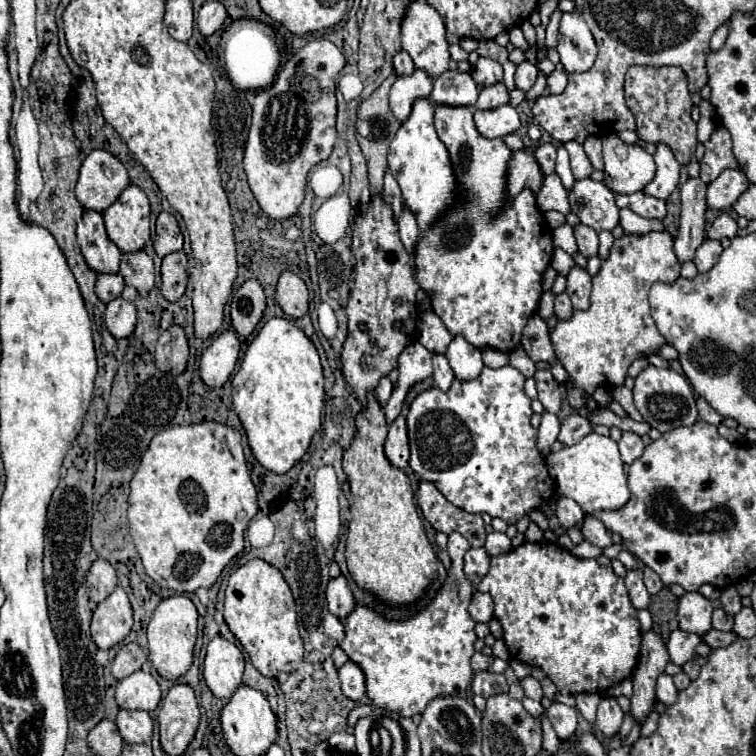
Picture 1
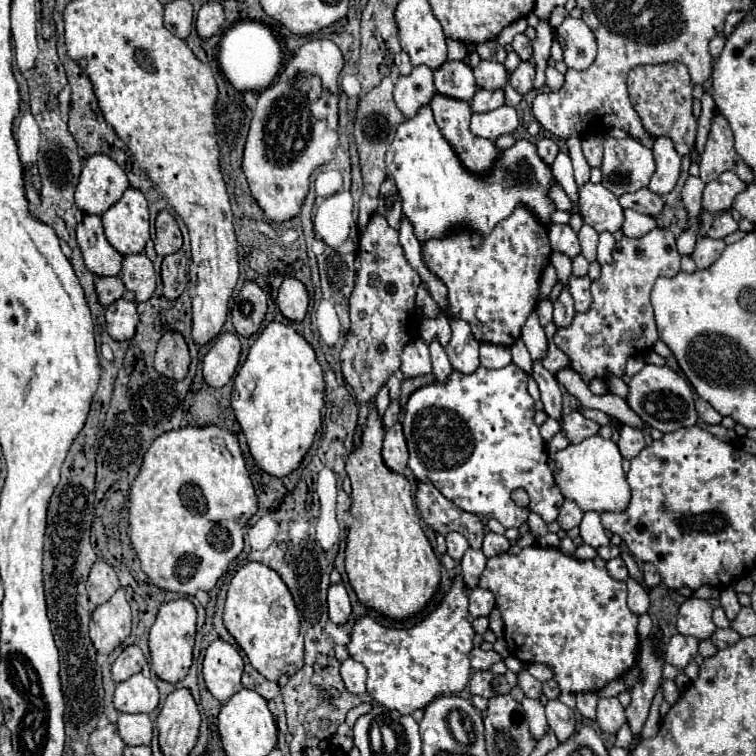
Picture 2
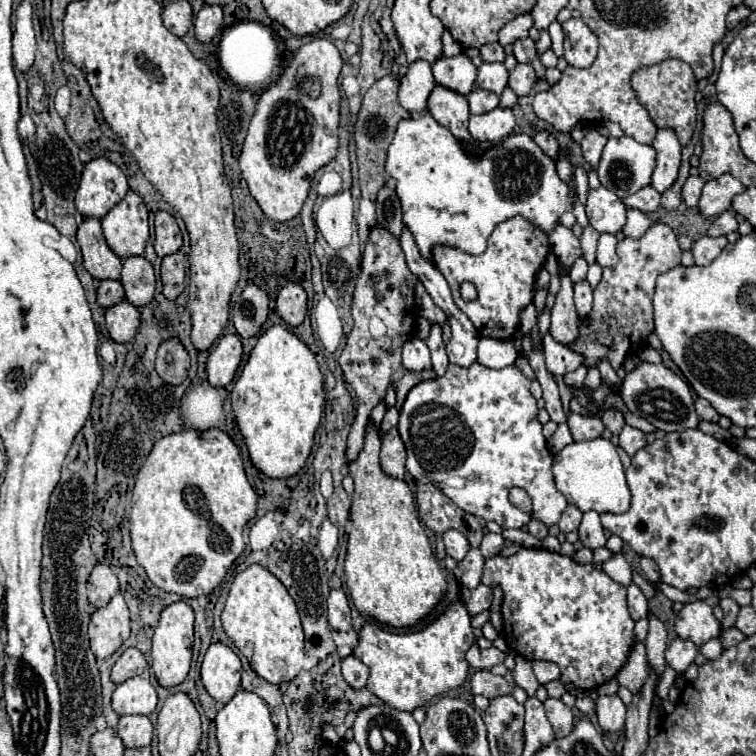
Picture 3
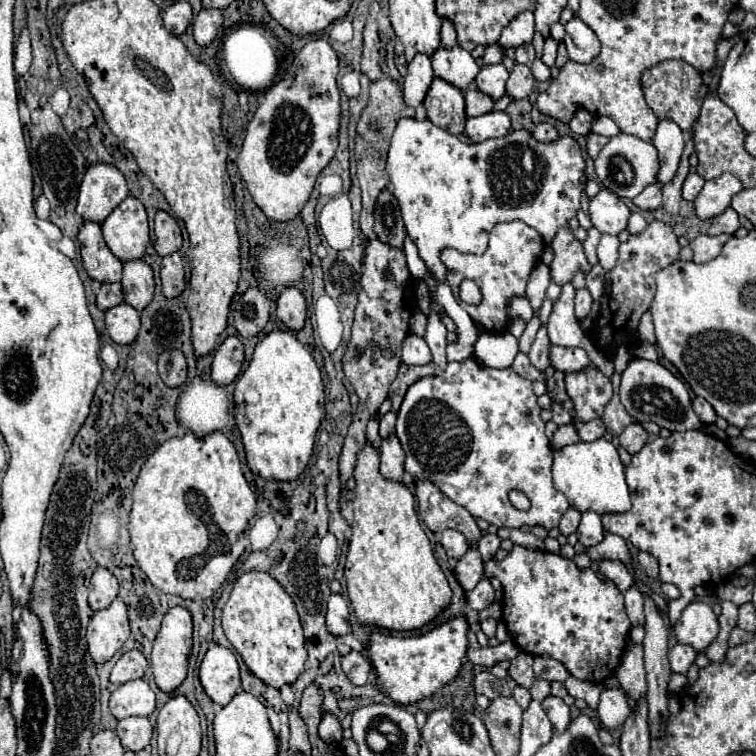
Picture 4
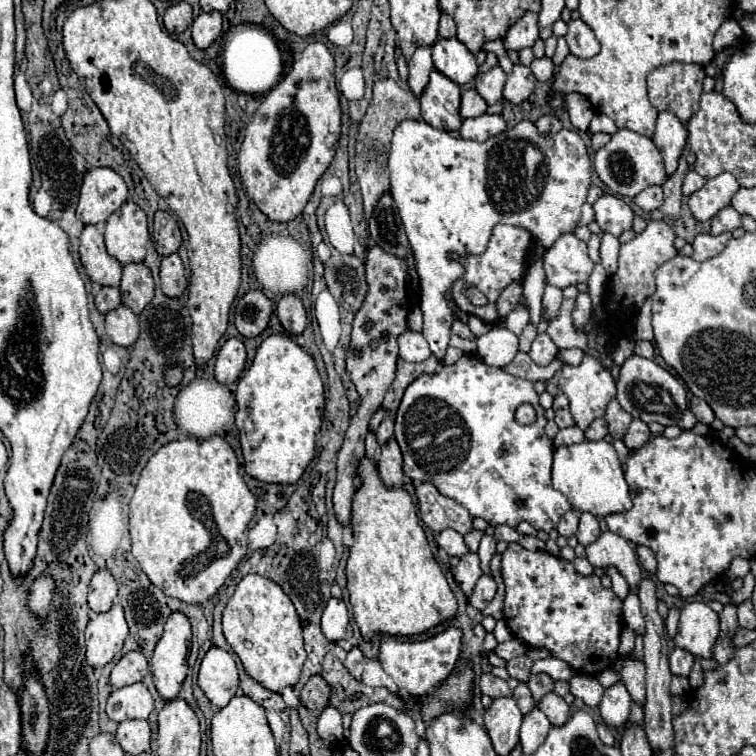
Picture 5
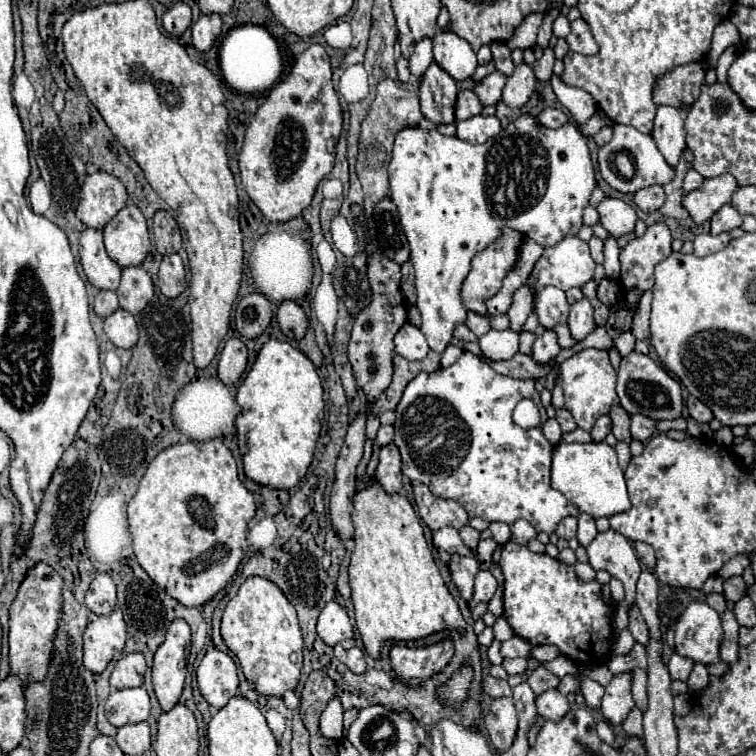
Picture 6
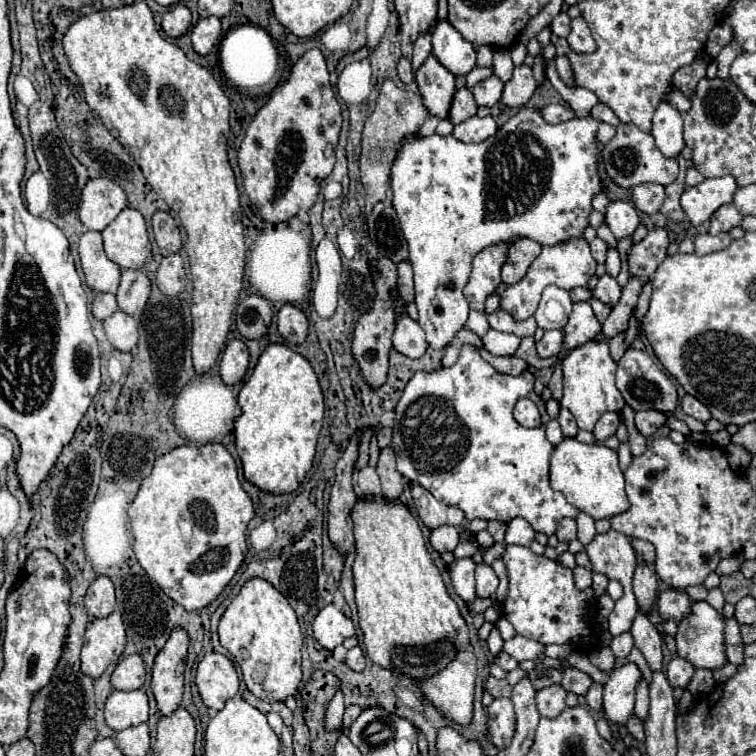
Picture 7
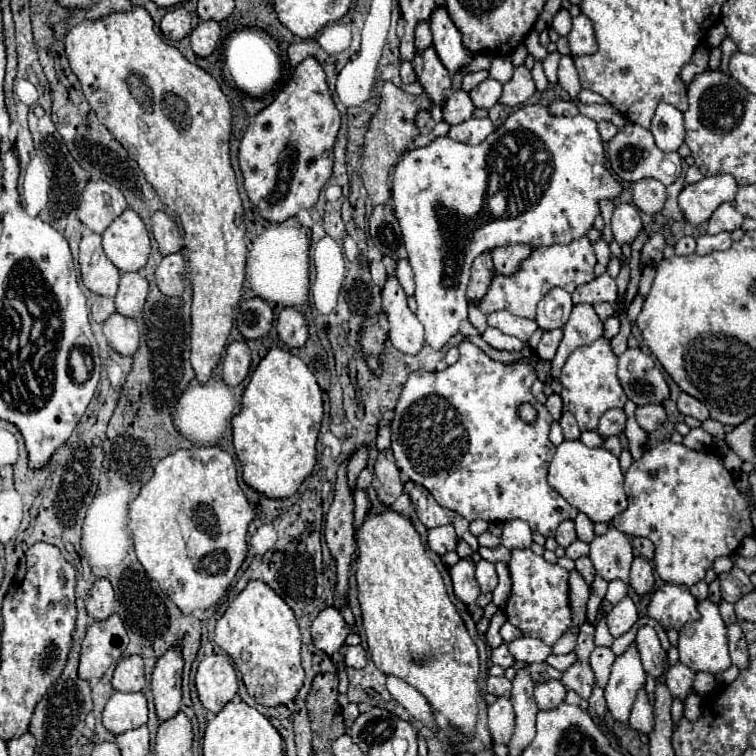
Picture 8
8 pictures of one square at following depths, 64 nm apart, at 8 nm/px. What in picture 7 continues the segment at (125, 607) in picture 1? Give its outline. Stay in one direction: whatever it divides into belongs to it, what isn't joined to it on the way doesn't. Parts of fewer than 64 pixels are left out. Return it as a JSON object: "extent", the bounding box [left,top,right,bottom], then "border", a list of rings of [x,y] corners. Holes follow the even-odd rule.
{"extent":[80,612,126,678],"border":[[[120,612],[90,622],[82,644],[80,670],[90,678],[100,678],[108,664],[116,662],[126,648],[126,630]]]}

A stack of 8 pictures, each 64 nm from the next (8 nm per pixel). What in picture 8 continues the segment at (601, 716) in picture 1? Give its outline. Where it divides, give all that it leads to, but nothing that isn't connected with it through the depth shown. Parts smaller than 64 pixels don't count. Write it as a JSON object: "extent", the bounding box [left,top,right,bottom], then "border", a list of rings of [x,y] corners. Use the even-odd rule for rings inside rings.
{"extent":[604,642,646,722],"border":[[[632,642],[624,654],[616,656],[608,686],[604,688],[608,710],[618,722],[628,722],[636,694],[640,688],[644,688],[644,684],[646,684],[646,670],[642,666],[636,642]]]}

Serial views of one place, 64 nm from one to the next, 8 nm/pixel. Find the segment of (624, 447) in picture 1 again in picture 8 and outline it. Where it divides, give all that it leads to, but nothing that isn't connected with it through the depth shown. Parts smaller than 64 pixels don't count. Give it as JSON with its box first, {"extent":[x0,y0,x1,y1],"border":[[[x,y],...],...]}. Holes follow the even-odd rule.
{"extent":[636,404,666,432],"border":[[[650,404],[650,406],[638,406],[636,408],[636,422],[644,432],[652,432],[656,430],[660,424],[664,424],[666,416],[664,416],[664,406],[662,404]]]}

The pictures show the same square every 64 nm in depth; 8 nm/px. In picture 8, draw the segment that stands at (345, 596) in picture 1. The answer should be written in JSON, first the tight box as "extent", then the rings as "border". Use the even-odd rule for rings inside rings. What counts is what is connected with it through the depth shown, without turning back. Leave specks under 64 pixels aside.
{"extent":[310,606,354,656],"border":[[[334,606],[322,610],[310,626],[314,646],[318,650],[326,652],[328,656],[332,656],[344,644],[344,640],[350,632],[354,632],[354,630],[344,622],[342,614]]]}

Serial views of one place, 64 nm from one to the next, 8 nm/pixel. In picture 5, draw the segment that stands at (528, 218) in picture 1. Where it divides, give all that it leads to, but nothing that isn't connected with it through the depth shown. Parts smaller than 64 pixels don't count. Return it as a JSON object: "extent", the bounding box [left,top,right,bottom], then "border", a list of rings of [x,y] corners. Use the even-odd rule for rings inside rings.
{"extent":[420,70,532,324],"border":[[[432,70],[430,82],[420,94],[422,118],[440,130],[458,130],[460,118],[460,86],[450,82],[442,72]],[[496,226],[494,232],[492,232],[492,238],[488,242],[488,248],[486,252],[478,254],[478,256],[462,256],[458,258],[464,266],[466,266],[466,272],[464,276],[454,284],[454,300],[456,304],[466,312],[466,314],[476,314],[480,316],[484,322],[492,322],[496,324],[500,320],[498,312],[496,312],[496,300],[500,296],[500,292],[506,288],[506,284],[510,284],[512,280],[520,280],[524,274],[526,274],[526,256],[528,256],[528,248],[530,248],[530,242],[532,242],[532,236],[528,230],[524,228],[518,228],[518,226]],[[468,286],[474,286],[478,292],[486,294],[488,298],[488,304],[486,306],[474,306],[468,302],[468,298],[464,296],[464,290]]]}

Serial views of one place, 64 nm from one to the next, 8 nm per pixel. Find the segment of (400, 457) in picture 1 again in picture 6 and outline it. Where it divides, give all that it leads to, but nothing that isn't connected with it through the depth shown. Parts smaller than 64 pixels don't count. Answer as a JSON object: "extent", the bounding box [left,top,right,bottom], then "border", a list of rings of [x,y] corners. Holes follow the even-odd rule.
{"extent":[376,444,402,494],"border":[[[388,444],[380,450],[380,464],[376,468],[376,478],[386,494],[396,494],[402,490],[402,472],[400,472],[400,452],[394,444]]]}

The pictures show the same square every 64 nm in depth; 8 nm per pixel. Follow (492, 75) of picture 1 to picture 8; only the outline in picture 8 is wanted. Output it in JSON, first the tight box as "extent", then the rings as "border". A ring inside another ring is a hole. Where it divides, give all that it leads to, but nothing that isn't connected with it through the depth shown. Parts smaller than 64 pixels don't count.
{"extent":[470,78,502,110],"border":[[[488,78],[486,82],[478,84],[478,86],[470,92],[470,98],[472,98],[472,104],[474,104],[476,108],[486,108],[486,110],[490,110],[490,108],[498,102],[500,94],[502,94],[502,84],[500,84],[498,80]]]}

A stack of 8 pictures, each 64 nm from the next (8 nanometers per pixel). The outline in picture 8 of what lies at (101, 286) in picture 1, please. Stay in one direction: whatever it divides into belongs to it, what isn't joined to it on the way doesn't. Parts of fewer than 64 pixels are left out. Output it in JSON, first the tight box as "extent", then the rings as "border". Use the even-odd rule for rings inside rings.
{"extent":[92,296,114,324],"border":[[[96,296],[96,300],[92,302],[92,318],[102,324],[106,318],[110,318],[110,314],[114,314],[114,300],[106,298],[106,296]]]}

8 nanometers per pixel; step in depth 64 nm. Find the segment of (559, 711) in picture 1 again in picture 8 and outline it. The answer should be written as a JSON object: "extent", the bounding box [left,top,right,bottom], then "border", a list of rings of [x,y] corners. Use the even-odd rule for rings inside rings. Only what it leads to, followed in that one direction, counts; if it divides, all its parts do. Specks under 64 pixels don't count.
{"extent":[534,680,566,710],"border":[[[548,680],[548,682],[536,682],[534,684],[534,700],[540,710],[556,708],[560,702],[564,702],[566,688],[560,680]]]}

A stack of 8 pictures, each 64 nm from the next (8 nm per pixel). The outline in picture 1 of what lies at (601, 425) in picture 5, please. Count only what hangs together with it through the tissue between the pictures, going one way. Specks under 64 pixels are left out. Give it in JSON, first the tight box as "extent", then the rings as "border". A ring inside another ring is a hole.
{"extent":[558,414,592,446],"border":[[[570,414],[564,422],[562,422],[562,430],[560,430],[560,436],[558,440],[564,444],[564,446],[570,446],[570,444],[576,444],[580,442],[584,436],[588,436],[592,432],[592,424],[586,416],[582,414]]]}

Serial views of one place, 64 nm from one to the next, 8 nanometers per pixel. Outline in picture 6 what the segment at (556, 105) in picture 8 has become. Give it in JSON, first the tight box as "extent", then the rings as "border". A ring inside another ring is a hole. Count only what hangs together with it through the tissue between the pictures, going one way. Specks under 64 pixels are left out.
{"extent":[538,108,568,128],"border":[[[546,108],[538,118],[546,128],[560,128],[562,124],[568,122],[568,116],[560,108]]]}

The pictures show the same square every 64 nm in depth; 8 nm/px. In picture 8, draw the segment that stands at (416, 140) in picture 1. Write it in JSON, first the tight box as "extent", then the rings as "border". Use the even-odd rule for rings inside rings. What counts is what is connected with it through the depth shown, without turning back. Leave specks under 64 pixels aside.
{"extent":[392,104,624,350],"border":[[[526,104],[520,110],[516,110],[512,116],[508,116],[482,144],[478,146],[470,146],[470,144],[462,144],[456,140],[450,140],[448,136],[444,138],[436,138],[430,146],[426,148],[416,148],[416,150],[408,150],[402,160],[396,164],[394,174],[392,174],[392,190],[394,190],[394,212],[396,218],[400,222],[402,228],[402,238],[404,238],[404,246],[408,250],[408,262],[414,270],[414,280],[416,280],[416,300],[418,300],[418,310],[416,316],[422,322],[424,330],[426,330],[426,344],[430,344],[434,350],[440,350],[458,330],[460,330],[460,322],[464,322],[468,318],[468,300],[466,300],[466,288],[470,282],[470,268],[476,256],[480,256],[482,252],[494,250],[498,246],[510,246],[510,244],[528,244],[528,246],[554,246],[554,244],[570,244],[572,240],[586,236],[588,230],[594,224],[594,218],[600,214],[600,200],[616,200],[624,186],[620,184],[618,178],[614,178],[614,174],[606,168],[606,150],[604,150],[604,142],[598,134],[598,124],[582,114],[576,114],[572,118],[568,116],[554,116],[550,114],[548,106],[542,104]],[[502,192],[502,214],[498,214],[494,208],[490,210],[490,202],[494,200],[494,196],[498,196]]]}

